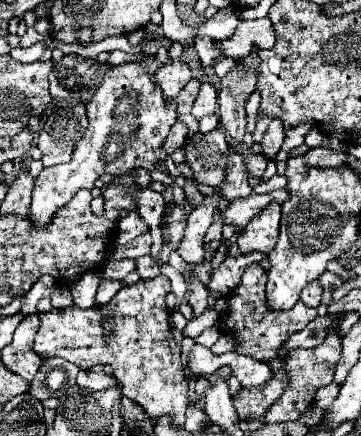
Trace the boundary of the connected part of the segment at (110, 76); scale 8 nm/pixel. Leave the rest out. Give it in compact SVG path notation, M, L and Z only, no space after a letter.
M130 62L108 70L102 86L86 104L86 112L88 128L78 142L72 160L44 168L36 178L30 204L30 218L34 226L48 226L50 220L54 220L54 214L66 206L66 202L70 202L80 188L92 190L96 178L100 178L104 172L112 176L120 176L130 168L158 168L168 172L164 166L166 152L162 150L162 142L178 118L176 106L174 100L162 98L160 88L154 84L150 72L142 64Z

